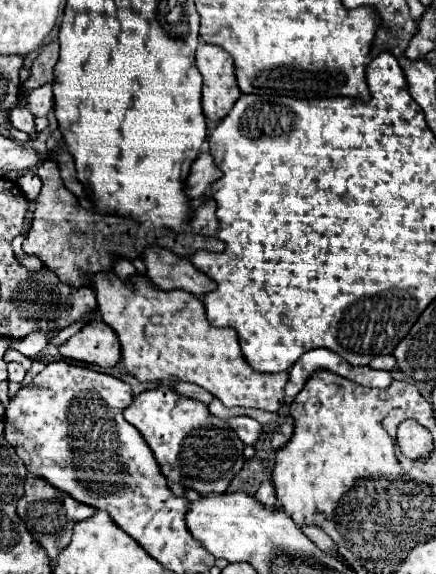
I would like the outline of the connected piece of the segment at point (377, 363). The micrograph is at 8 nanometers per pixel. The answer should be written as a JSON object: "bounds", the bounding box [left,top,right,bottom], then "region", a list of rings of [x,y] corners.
{"bounds":[369,355,397,371],"region":[[[385,355],[385,357],[377,357],[369,363],[373,369],[385,369],[385,371],[393,371],[397,365],[397,359],[393,359],[393,355]]]}

